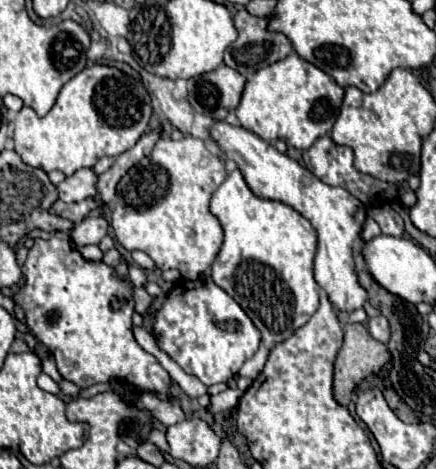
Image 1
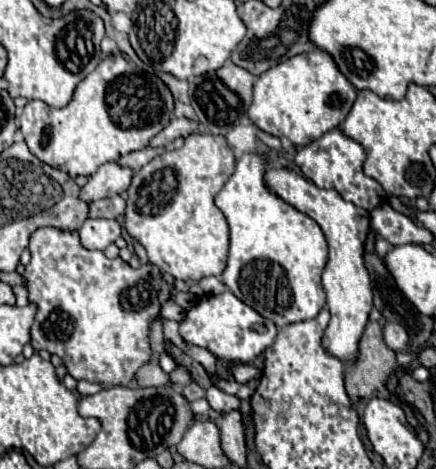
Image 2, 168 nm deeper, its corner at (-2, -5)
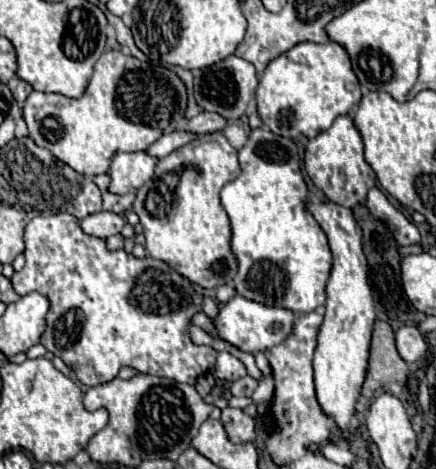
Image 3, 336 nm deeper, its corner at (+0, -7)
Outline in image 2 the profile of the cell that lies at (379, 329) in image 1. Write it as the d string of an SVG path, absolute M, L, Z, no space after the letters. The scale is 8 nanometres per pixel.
M387 323L385 329L383 329L383 339L385 343L393 349L393 351L403 351L407 349L407 341L409 341L409 335L407 331L399 325L399 323Z

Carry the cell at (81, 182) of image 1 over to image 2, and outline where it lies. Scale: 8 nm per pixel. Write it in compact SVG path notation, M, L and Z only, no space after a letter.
M115 161L101 165L99 171L95 175L91 175L89 183L85 187L81 187L81 199L91 203L91 201L97 201L103 197L119 195L129 189L131 177L133 177L133 171Z

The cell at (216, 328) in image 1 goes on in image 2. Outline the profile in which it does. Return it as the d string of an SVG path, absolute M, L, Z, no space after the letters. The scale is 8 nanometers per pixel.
M231 291L223 295L207 295L187 311L187 319L179 325L179 333L187 343L209 349L215 357L231 363L251 363L277 337L277 325L267 321L255 309L239 301Z

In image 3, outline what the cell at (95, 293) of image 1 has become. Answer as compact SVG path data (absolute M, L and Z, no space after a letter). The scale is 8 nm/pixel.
M69 213L29 221L25 229L25 259L25 267L11 279L13 289L17 295L37 291L49 299L51 307L45 317L47 327L41 335L41 345L55 357L61 357L83 385L95 387L109 383L117 377L121 367L133 367L141 373L195 385L197 377L207 373L211 363L215 363L215 349L193 345L187 337L187 325L193 313L201 311L201 295L197 295L193 285L167 263L151 257L135 259L123 249L109 253L105 241L85 235L79 227L79 219Z

